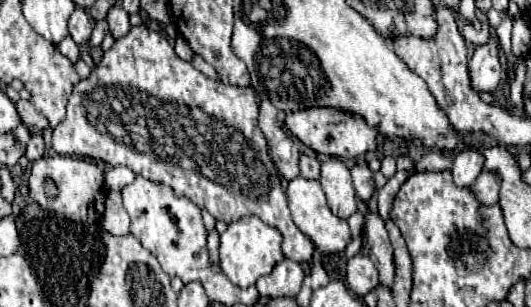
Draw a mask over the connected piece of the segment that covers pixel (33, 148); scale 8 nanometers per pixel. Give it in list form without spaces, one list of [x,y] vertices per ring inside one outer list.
[[[31,131],[31,139],[29,139],[29,145],[27,145],[27,151],[25,151],[25,157],[29,159],[29,161],[37,161],[37,159],[41,159],[43,157],[43,137],[41,137],[41,133],[39,131]]]

